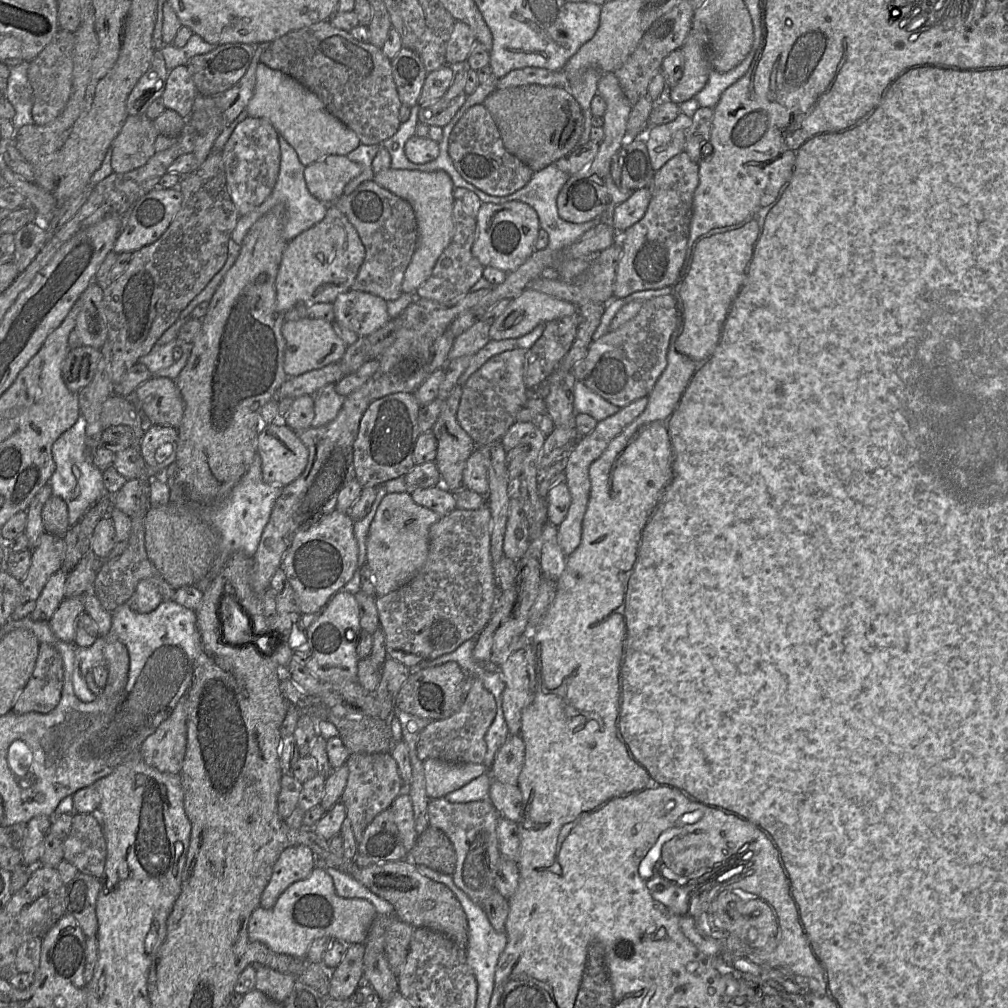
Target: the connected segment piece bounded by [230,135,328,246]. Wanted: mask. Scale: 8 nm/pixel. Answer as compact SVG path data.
M280 135L278 142L280 147L280 168L277 182L271 195L259 207L249 214L239 216L230 237L231 241L239 246L251 226L277 204L284 204L287 210L287 221L283 232L283 237L286 242L291 241L300 233L319 223L326 215L328 204L322 203L309 192L304 179L305 166L299 161L297 153Z

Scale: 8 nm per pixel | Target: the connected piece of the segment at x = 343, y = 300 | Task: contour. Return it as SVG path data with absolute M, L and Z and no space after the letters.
M349 290L339 294L332 304L334 322L359 337L367 337L391 319L387 301L368 292Z

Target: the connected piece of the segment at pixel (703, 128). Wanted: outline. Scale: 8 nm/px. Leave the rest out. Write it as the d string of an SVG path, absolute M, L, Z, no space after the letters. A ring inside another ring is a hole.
M699 107L692 117L692 125L686 130L684 151L697 164L702 160L707 146L713 119L713 108Z

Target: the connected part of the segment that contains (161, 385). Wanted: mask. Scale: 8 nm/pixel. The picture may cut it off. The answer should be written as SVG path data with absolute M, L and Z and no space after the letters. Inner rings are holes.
M150 377L135 390L133 400L149 424L179 427L184 402L174 380Z

